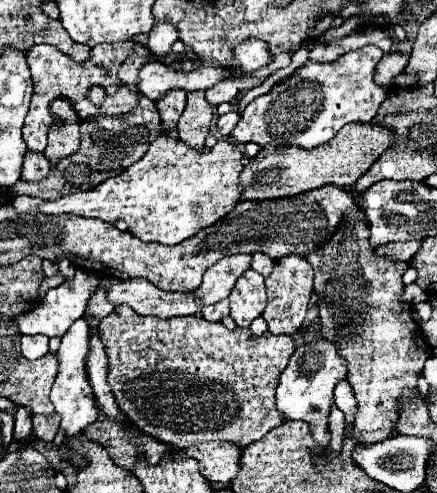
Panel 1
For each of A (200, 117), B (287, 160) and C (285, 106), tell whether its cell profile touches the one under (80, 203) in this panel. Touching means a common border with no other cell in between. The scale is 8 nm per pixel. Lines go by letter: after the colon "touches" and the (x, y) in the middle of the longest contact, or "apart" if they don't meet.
A: touches (188, 145)
B: touches (240, 181)
C: touches (235, 140)

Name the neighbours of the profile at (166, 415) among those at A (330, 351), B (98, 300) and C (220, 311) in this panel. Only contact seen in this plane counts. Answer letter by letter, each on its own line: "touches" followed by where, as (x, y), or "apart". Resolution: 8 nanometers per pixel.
A: touches (278, 384)
B: touches (108, 314)
C: touches (208, 319)

